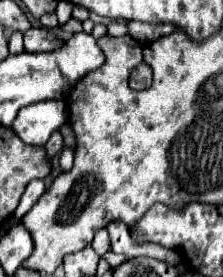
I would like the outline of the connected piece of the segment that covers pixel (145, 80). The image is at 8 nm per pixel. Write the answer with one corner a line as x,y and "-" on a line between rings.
143,62
143,64
139,64
131,72
131,76
129,76
129,88
133,88
133,90
145,90
149,86
151,86
151,68

